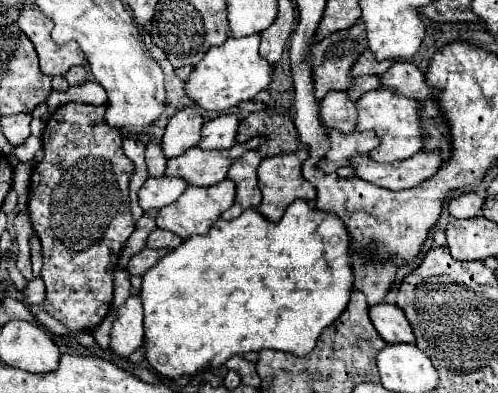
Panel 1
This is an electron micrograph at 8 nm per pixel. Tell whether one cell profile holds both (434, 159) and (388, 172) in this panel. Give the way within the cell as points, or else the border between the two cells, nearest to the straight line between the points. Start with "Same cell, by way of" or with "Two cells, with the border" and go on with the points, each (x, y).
Same cell, by way of (410, 164)

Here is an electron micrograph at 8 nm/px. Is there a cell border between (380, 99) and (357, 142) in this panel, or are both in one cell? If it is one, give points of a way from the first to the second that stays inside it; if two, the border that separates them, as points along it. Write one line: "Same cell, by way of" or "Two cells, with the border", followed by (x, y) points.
Two cells, with the border (356, 130), (361, 132), (374, 131), (378, 136), (378, 146), (374, 147), (368, 154)

